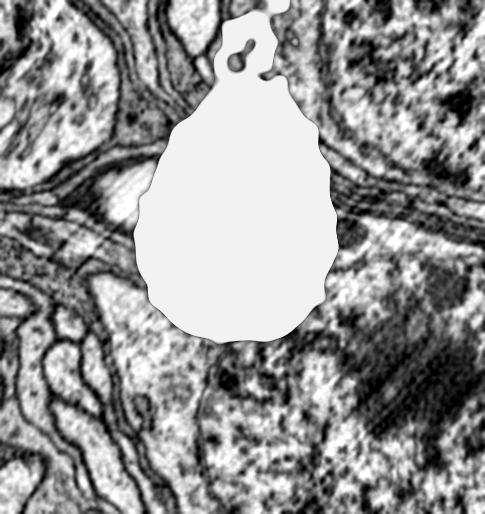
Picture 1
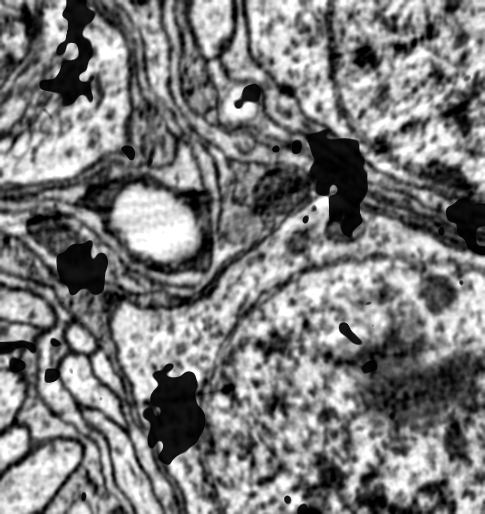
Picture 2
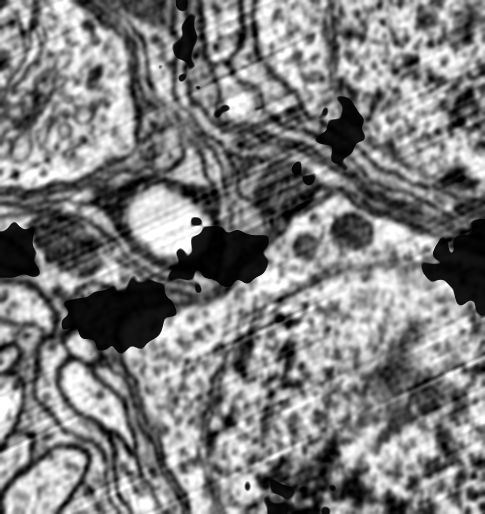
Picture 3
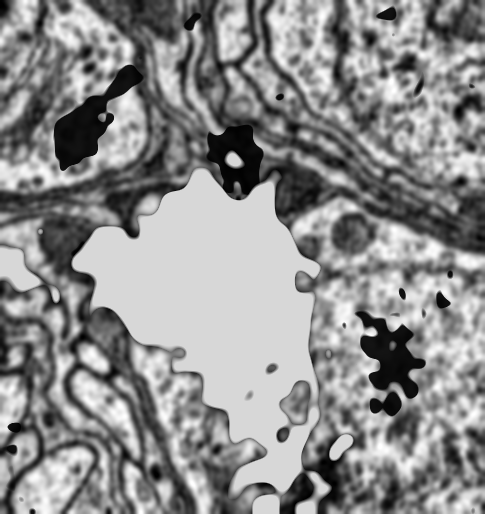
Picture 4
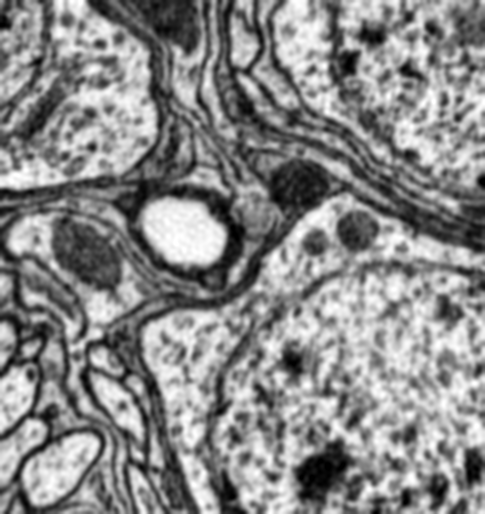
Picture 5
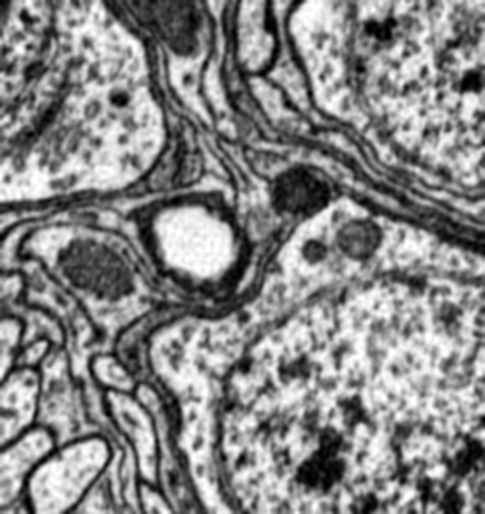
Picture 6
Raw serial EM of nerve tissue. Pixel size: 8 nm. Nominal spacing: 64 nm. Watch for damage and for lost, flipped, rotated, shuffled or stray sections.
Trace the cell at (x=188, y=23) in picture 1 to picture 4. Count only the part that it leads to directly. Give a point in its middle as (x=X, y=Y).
(x=231, y=14)

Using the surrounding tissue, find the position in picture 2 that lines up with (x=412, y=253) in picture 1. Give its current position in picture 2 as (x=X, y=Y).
(x=403, y=254)

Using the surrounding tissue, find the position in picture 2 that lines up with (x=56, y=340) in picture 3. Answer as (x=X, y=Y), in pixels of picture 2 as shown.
(x=66, y=340)

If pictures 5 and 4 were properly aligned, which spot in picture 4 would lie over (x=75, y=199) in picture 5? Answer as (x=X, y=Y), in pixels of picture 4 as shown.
(x=76, y=207)

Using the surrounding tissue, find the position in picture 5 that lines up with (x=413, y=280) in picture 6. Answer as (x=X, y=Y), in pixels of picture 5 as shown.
(x=410, y=275)

